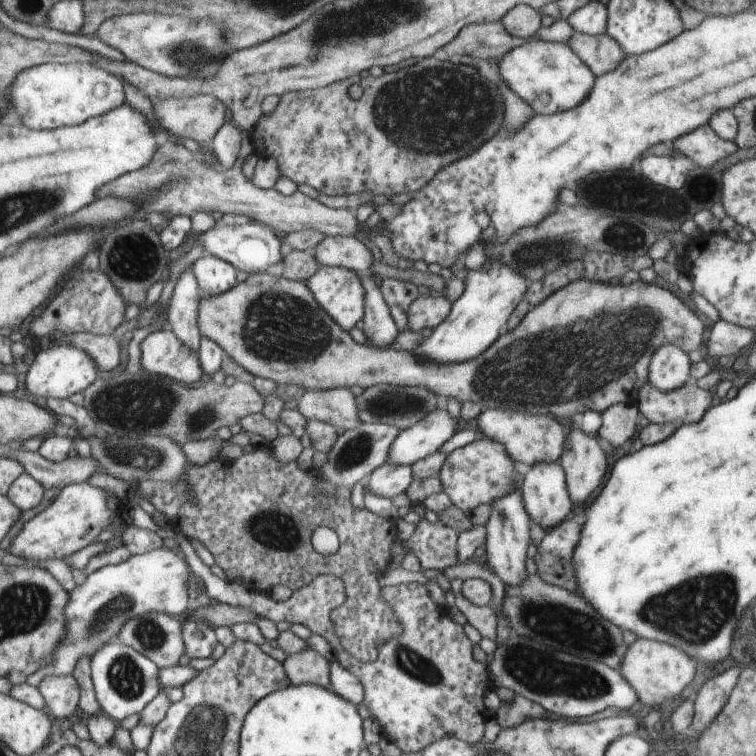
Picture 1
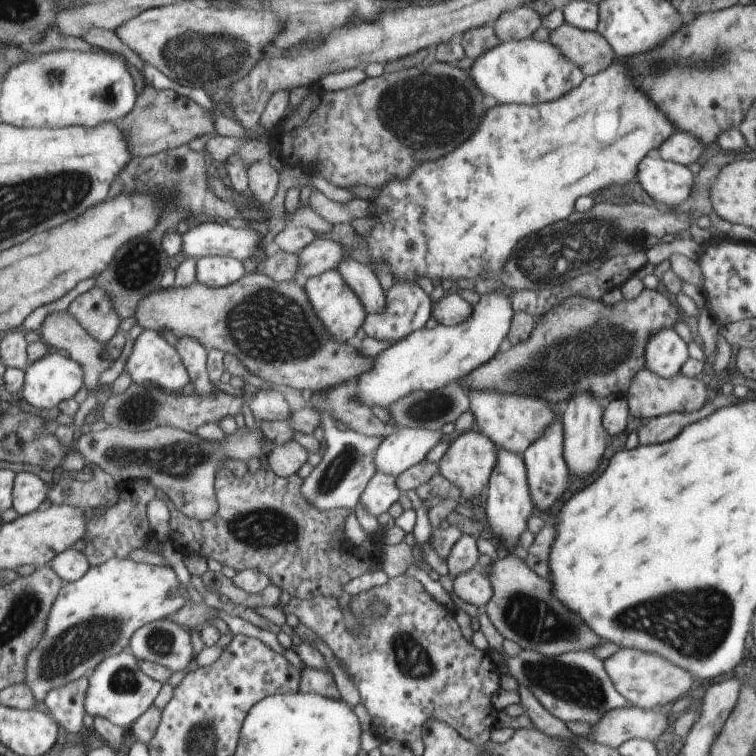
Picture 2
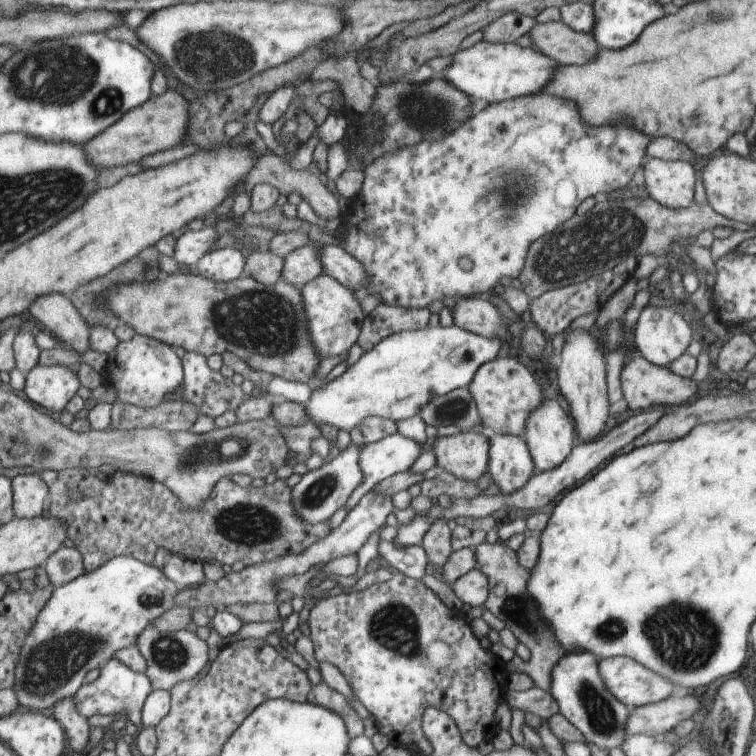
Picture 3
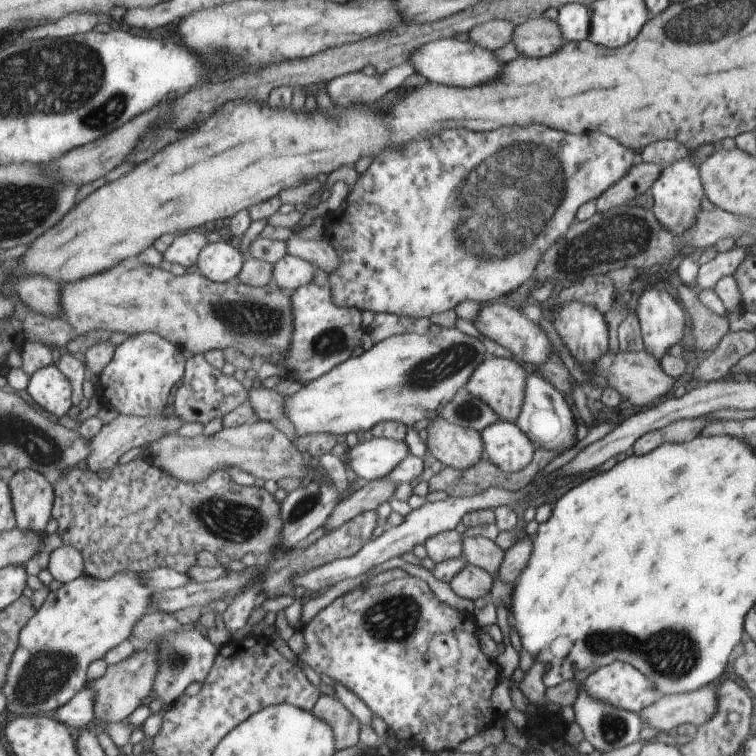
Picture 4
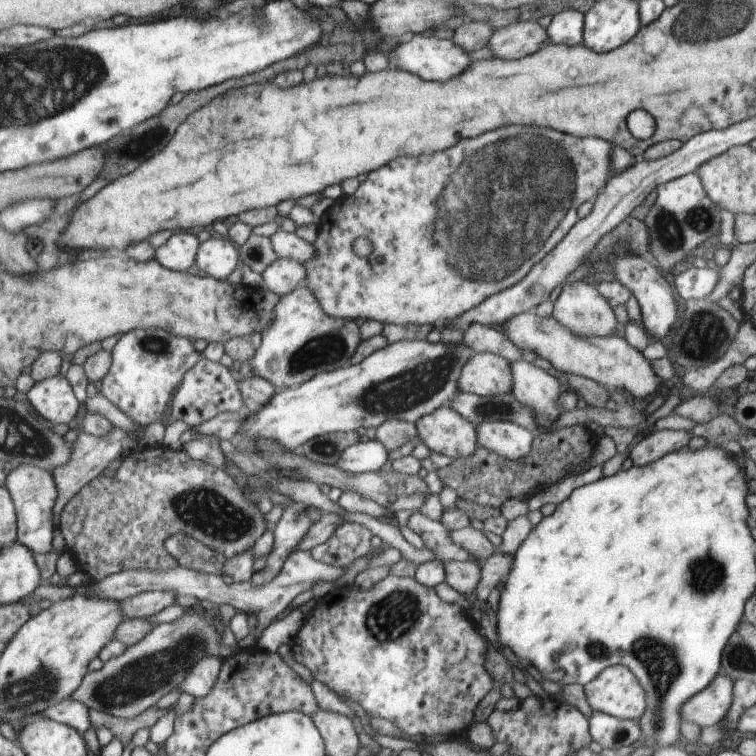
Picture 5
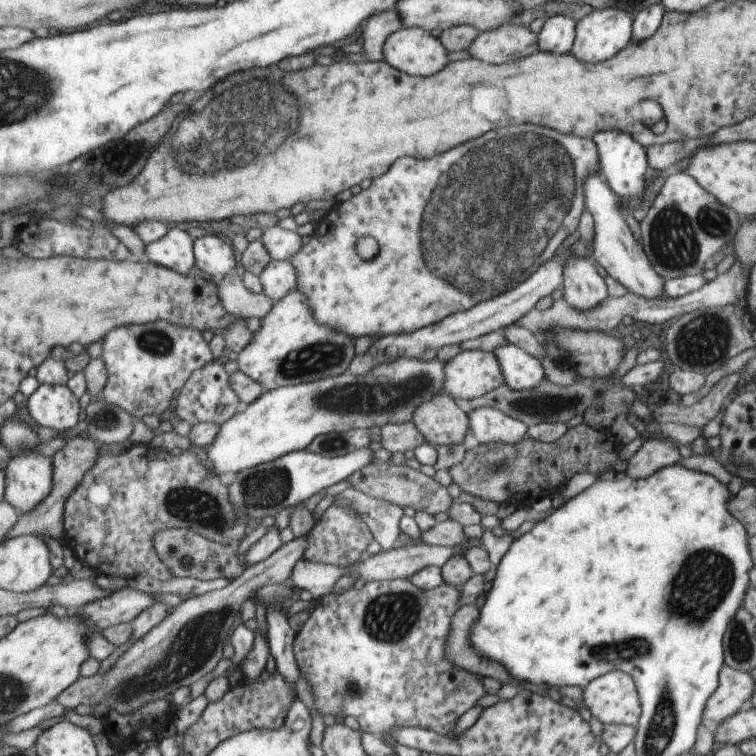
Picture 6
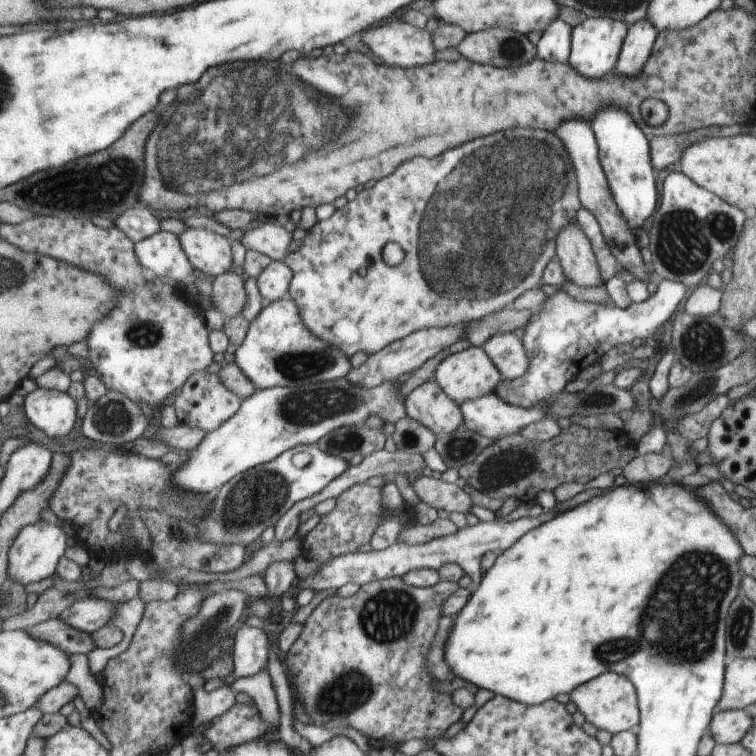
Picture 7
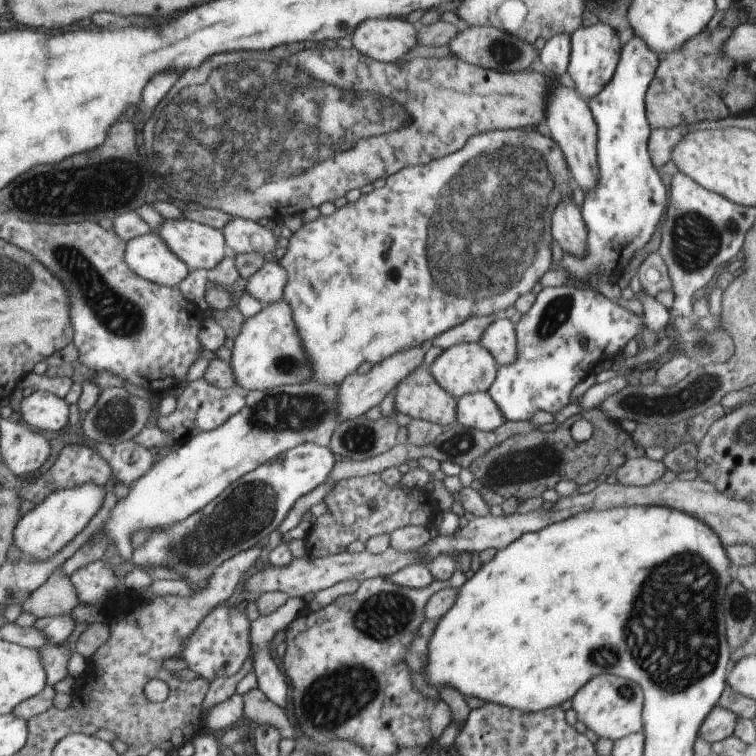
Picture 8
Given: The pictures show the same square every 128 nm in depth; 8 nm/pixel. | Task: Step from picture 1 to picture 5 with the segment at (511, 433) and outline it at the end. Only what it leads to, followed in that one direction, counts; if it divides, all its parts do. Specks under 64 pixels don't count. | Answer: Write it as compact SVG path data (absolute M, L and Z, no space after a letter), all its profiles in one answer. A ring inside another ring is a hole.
M474 353L458 378L458 392L480 397L512 393L510 362L489 353Z

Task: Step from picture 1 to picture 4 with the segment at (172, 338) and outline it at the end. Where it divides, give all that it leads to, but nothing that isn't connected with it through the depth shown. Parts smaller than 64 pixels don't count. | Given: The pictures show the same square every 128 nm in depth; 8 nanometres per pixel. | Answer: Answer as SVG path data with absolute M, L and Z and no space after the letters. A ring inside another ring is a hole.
M148 332L133 335L116 348L113 360L99 374L105 404L118 410L121 415L142 417L159 415L169 400L171 388L181 380L185 358L158 334Z

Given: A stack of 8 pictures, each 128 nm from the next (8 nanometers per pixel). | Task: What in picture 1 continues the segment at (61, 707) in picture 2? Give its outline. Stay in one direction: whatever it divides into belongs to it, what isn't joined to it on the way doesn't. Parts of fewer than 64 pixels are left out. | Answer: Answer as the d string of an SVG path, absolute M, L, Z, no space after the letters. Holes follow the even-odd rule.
M47 675L38 688L45 697L48 712L57 718L75 719L81 692L72 675Z

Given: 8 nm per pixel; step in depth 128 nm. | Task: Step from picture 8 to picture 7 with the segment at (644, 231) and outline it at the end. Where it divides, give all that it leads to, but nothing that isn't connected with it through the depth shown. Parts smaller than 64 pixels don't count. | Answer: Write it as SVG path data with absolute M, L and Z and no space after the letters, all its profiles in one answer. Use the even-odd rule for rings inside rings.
M641 19L630 26L622 52L613 70L618 75L635 76L642 71L643 63L650 56L658 30L649 19ZM612 107L598 110L589 125L597 140L598 161L606 175L612 199L633 232L633 227L641 228L641 222L653 214L658 206L651 168L653 163L647 160L650 148L647 148L644 127L625 111Z

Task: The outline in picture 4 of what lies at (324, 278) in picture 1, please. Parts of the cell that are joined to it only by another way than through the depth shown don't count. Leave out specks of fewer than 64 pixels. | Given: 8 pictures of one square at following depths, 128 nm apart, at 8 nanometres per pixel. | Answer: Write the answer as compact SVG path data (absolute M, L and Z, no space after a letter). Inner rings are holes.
M312 282L304 284L291 292L291 310L293 318L292 342L288 354L280 359L282 366L293 368L301 384L307 384L321 377L334 366L352 356L353 348L361 342L361 322L359 309L340 307L332 301L328 285L319 286Z

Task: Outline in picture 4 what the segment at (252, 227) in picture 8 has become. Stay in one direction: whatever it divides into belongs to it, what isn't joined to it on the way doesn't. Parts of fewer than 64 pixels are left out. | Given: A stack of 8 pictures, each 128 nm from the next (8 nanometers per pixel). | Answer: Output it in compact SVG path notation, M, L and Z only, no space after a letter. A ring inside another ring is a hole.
M290 236L285 242L287 254L306 260L326 274L332 273L339 266L338 252L327 240L301 240Z

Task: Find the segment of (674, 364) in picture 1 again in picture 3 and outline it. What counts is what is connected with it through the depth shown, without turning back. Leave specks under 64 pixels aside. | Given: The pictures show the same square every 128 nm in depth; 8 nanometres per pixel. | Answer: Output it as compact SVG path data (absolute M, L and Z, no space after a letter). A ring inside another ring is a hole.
M645 308L639 313L634 331L632 332L632 342L636 351L647 362L658 367L666 367L683 356L687 344L691 340L691 330L681 318L681 313L673 312L673 308Z

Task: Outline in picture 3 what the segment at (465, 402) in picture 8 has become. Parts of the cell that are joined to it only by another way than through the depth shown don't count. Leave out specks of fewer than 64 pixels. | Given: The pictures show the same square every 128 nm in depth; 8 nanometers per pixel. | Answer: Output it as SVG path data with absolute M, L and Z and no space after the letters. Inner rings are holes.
M489 433L490 466L487 469L499 494L510 495L525 487L530 476L535 474L533 459L525 439L515 435Z

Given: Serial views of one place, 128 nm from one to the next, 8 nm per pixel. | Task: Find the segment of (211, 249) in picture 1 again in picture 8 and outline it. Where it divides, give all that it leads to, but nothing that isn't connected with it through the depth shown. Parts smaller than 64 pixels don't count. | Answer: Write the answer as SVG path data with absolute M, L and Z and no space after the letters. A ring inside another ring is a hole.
M157 233L131 239L126 259L131 270L159 285L174 287L187 276L185 263Z

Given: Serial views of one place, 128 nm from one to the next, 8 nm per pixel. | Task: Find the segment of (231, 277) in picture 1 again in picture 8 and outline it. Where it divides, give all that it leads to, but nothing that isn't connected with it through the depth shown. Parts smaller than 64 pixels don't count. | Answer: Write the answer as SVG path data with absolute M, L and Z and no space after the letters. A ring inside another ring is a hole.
M167 219L155 233L192 270L209 270L224 257L221 230L203 223Z

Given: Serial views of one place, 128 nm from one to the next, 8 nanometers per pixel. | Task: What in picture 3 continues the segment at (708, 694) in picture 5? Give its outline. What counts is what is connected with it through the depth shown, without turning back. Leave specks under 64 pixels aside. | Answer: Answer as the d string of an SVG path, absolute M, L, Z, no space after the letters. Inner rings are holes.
M697 694L669 696L655 704L632 707L626 718L625 734L645 735L648 737L665 734L675 728L678 722L689 719L698 709Z

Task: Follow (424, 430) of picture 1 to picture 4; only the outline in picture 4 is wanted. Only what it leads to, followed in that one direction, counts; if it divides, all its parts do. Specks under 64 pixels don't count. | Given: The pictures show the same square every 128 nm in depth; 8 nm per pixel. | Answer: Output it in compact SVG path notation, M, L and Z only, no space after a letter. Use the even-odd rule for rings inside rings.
M372 437L367 441L350 442L347 464L358 478L365 478L365 480L372 481L373 479L381 479L387 476L408 454L408 448L404 441Z

